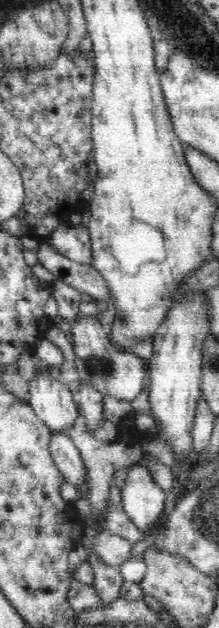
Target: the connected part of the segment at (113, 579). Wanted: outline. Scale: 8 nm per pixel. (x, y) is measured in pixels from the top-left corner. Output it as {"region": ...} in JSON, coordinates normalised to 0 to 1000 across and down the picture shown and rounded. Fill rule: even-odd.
{"region":[[[406,884],[406,895],[434,912],[416,932],[457,951],[461,963],[502,963],[543,951],[557,927],[571,925],[548,912],[543,900],[466,896],[447,887],[425,887],[425,884]]]}

